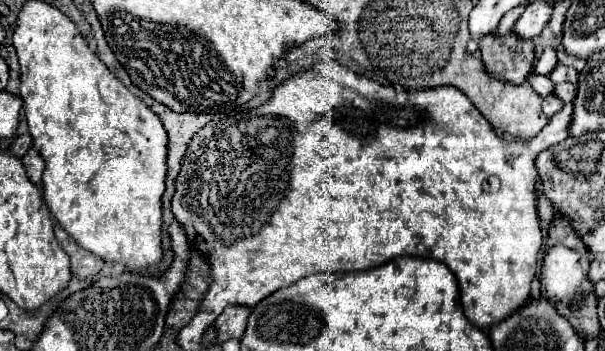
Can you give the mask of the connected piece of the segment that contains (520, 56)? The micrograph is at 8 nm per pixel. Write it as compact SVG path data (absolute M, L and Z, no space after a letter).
M488 34L480 40L480 52L490 76L510 84L522 84L534 62L534 44L514 38L514 34Z

